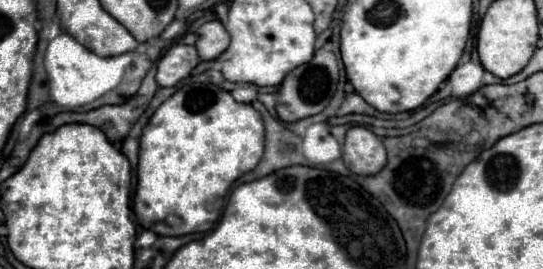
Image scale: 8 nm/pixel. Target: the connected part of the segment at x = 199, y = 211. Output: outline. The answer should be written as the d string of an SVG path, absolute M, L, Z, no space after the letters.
M183 85L171 95L149 119L141 135L139 167L137 167L137 193L133 211L143 229L155 235L185 235L205 233L219 221L225 193L243 173L251 171L263 155L263 119L247 103L237 103L231 93L217 85Z

